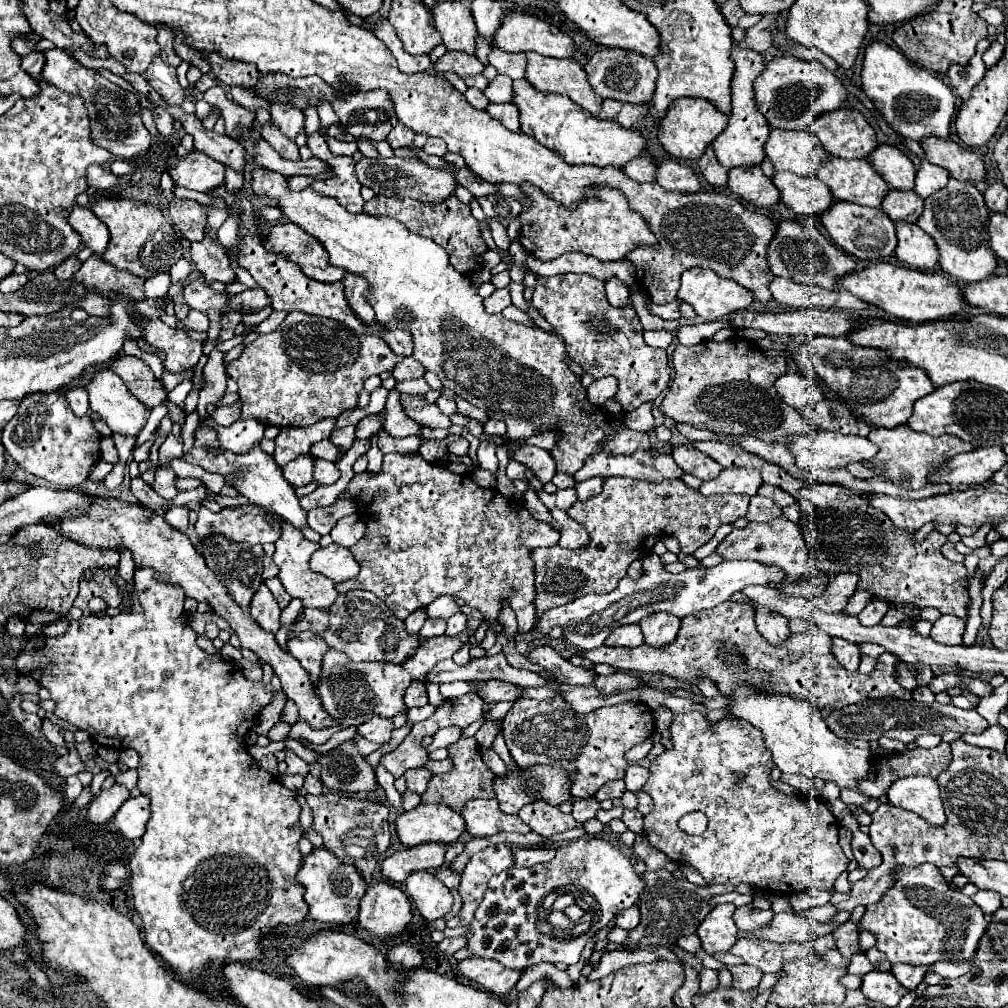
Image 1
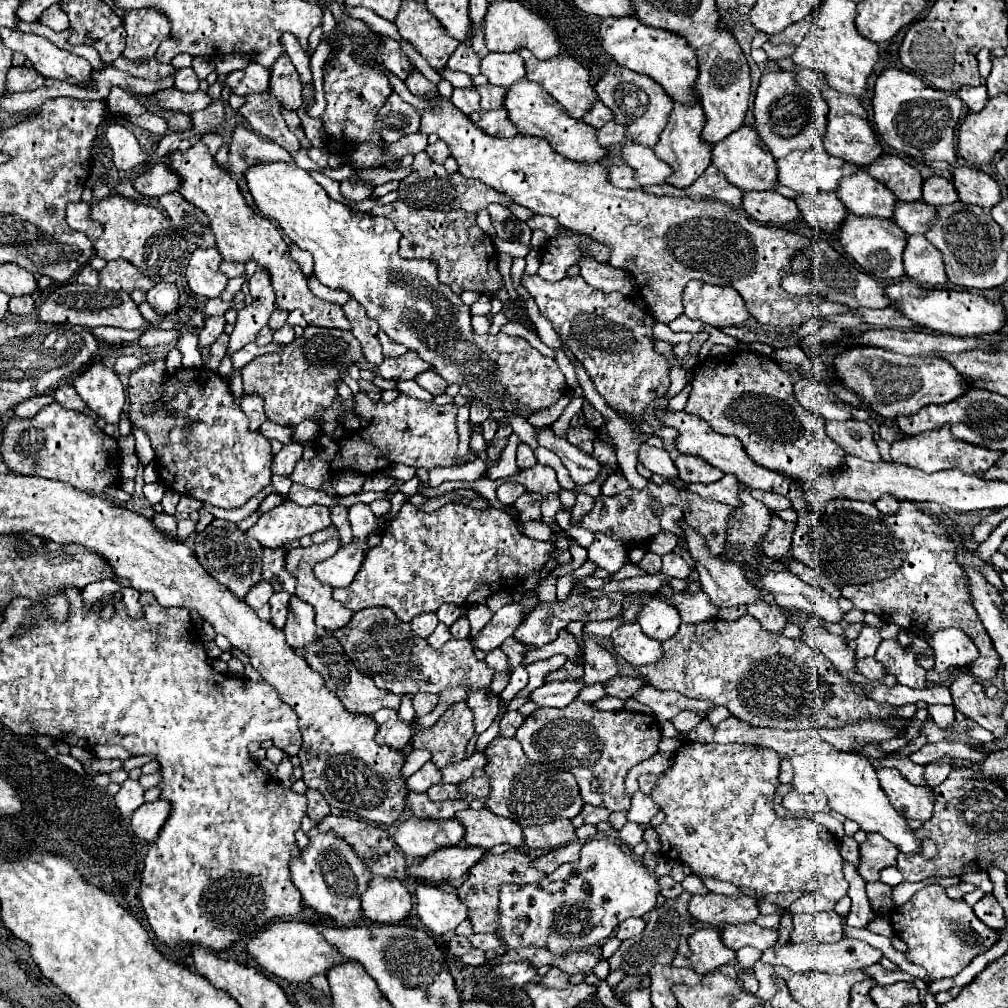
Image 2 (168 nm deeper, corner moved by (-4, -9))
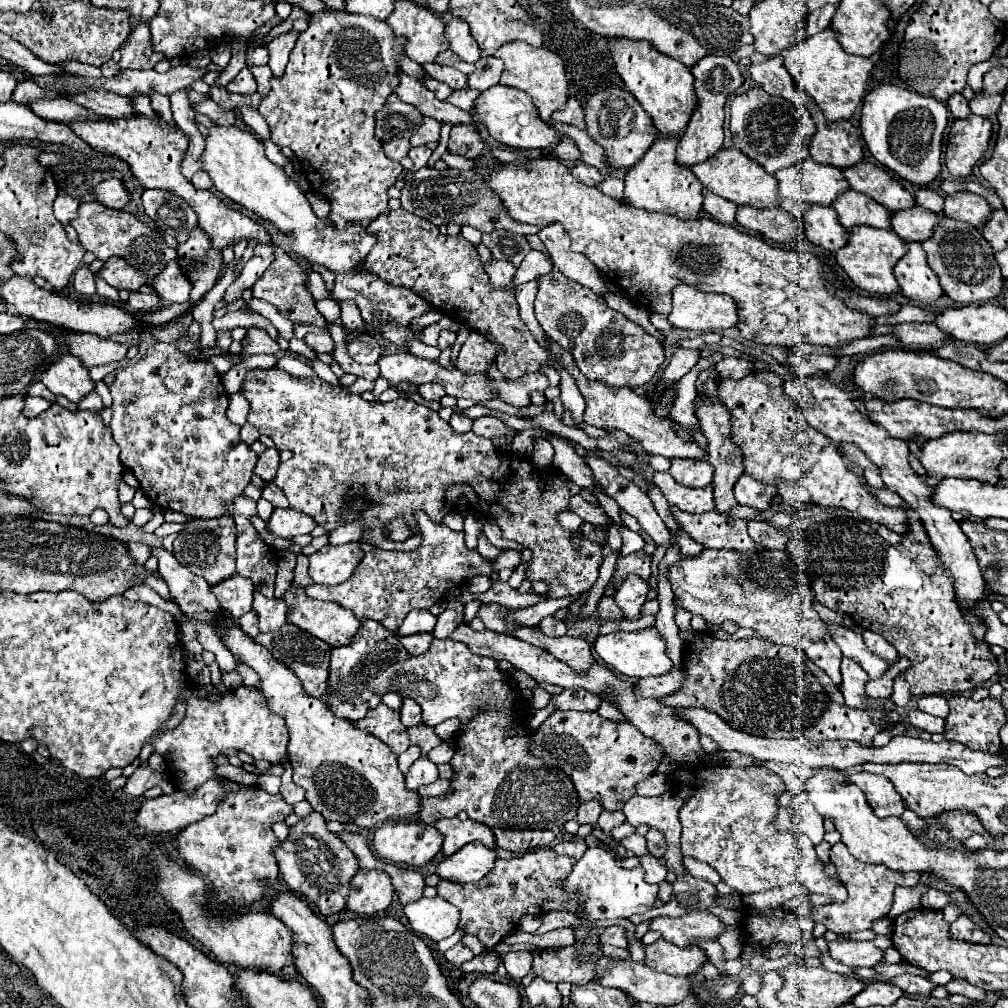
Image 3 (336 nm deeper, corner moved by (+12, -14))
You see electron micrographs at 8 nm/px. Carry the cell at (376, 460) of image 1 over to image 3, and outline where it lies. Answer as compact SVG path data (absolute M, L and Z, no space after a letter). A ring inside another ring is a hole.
M358 543L328 545L310 555L310 579L320 585L338 585L346 581L362 559Z

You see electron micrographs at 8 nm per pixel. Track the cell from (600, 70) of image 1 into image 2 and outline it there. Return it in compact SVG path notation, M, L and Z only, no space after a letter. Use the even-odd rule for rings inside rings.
M614 64L610 66L608 74L604 74L604 78L598 80L596 92L598 92L598 98L614 112L614 120L628 128L626 136L632 142L638 142L650 148L658 142L668 122L668 116L672 112L672 104L674 104L658 82L654 82L652 78L644 74L638 74L638 72L632 72L628 68Z

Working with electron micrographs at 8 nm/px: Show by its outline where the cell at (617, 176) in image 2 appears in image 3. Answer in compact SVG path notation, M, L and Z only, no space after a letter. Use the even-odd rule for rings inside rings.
M578 163L578 165L572 169L572 175L574 175L578 181L582 181L582 183L586 183L586 185L594 185L594 187L604 181L604 175L602 175L596 167L590 167L590 165L586 165L586 163Z

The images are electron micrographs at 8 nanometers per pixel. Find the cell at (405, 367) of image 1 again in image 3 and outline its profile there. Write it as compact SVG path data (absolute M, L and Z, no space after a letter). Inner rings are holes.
M424 383L418 387L418 395L426 401L438 401L444 395L444 389L438 383Z

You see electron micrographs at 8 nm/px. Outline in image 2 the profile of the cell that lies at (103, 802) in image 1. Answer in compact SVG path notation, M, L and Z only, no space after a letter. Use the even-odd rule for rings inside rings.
M128 778L120 792L116 794L116 810L122 814L122 816L130 816L136 808L140 808L144 804L144 788L140 786L140 780L132 780Z

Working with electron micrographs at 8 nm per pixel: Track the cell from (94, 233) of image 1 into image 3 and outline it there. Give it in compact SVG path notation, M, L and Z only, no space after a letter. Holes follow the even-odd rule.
M60 189L58 197L56 197L56 201L54 201L54 215L56 215L56 219L58 219L62 225L68 225L70 219L76 219L76 209L78 209L78 205L80 205L80 203L78 203L72 195L68 195L66 191Z

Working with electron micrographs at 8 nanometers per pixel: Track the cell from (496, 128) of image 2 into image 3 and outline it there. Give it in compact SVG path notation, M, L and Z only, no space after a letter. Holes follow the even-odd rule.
M456 125L450 131L450 141L448 141L448 153L454 155L464 155L464 157L476 157L486 149L486 141L478 127L468 127L468 125Z

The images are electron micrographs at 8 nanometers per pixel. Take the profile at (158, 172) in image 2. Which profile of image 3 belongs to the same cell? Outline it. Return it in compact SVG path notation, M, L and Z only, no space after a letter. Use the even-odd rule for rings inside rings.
M108 179L108 181L102 181L100 185L94 187L94 193L98 195L98 201L110 209L124 209L132 195L130 191L126 189L124 181L122 179Z

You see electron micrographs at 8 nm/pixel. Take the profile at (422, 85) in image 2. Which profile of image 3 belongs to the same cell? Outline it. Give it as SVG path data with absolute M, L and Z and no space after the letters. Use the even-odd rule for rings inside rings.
M424 117L424 123L420 125L420 129L410 137L411 147L416 145L426 145L426 143L436 143L440 137L440 123L432 121L432 119L426 119Z

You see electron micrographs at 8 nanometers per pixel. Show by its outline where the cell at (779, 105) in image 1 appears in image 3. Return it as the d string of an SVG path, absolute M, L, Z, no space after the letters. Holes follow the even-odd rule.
M754 87L732 101L730 131L734 147L738 147L752 161L760 163L768 173L776 173L778 169L796 165L808 157L808 145L816 127L806 109L798 109L790 101L770 97L764 89Z

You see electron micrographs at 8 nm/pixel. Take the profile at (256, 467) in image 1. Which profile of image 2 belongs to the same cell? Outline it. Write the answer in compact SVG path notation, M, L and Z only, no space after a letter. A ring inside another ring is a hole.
M154 360L150 364L142 364L136 372L130 374L128 380L128 416L132 430L144 430L150 440L152 448L156 450L158 458L158 476L164 486L170 490L192 496L200 502L208 502L212 506L220 506L224 510L244 506L252 496L256 496L268 480L272 478L270 462L272 450L266 436L260 432L252 432L248 428L248 418L240 410L240 404L230 392L230 384L218 372L210 372L206 368L176 368L172 374L166 372L164 360ZM146 404L158 404L152 414L144 414L142 408Z

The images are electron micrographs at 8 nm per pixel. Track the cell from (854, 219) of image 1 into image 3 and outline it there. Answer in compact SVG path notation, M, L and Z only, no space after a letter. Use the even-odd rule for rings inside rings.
M852 227L848 235L848 243L836 251L836 263L844 269L844 273L852 279L856 287L868 291L870 295L892 295L898 291L898 283L894 279L894 263L906 253L906 241L902 241L894 231L880 231L874 227Z

